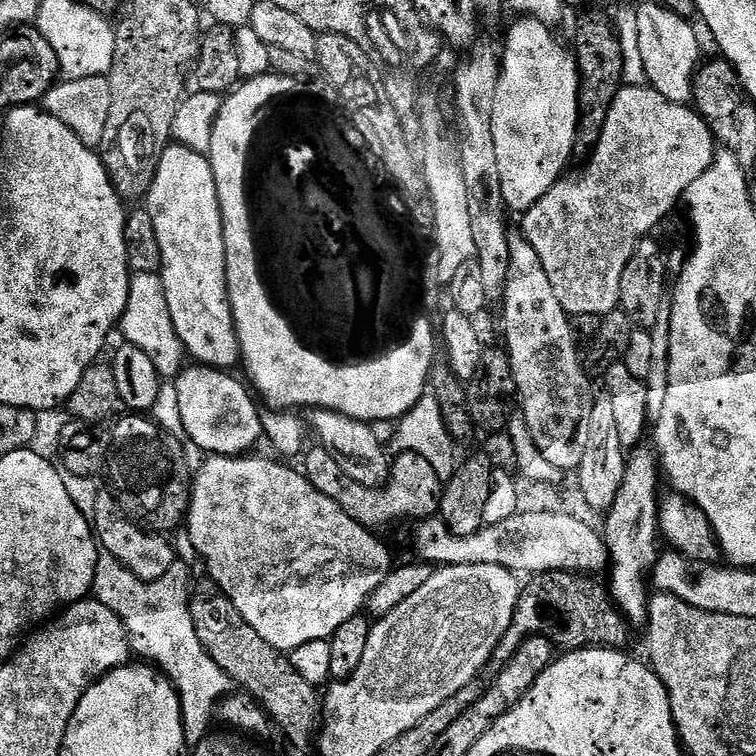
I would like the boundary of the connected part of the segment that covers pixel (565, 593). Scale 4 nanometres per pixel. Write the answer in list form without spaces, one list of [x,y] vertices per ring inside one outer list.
[[[541,572],[533,575],[528,585],[519,589],[515,597],[516,608],[513,614],[513,622],[506,634],[499,642],[489,658],[486,672],[489,677],[499,676],[501,670],[516,657],[516,652],[524,647],[529,640],[540,638],[547,634],[553,645],[560,650],[575,650],[578,648],[603,648],[611,646],[617,650],[625,647],[624,643],[628,640],[627,619],[622,618],[622,613],[616,607],[615,600],[612,599],[612,593],[607,587],[599,584],[599,579],[593,578],[588,574],[577,574],[575,572]]]

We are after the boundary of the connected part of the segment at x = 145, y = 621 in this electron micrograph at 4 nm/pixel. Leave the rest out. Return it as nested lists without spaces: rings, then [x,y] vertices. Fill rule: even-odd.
[[[116,559],[102,564],[103,574],[93,580],[93,593],[123,622],[129,633],[129,644],[143,659],[156,665],[175,686],[179,694],[180,713],[184,715],[184,743],[195,746],[209,735],[214,713],[221,700],[233,691],[232,679],[210,658],[200,644],[191,612],[192,578],[186,568],[174,564],[169,575],[145,582]],[[104,570],[106,574],[104,575]]]

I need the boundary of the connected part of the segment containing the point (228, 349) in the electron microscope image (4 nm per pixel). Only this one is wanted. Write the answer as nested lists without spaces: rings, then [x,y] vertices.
[[[181,144],[168,145],[161,151],[159,158],[159,165],[156,168],[156,177],[154,182],[151,183],[148,195],[145,197],[144,203],[147,212],[150,214],[151,222],[156,228],[158,236],[158,244],[160,250],[160,281],[162,283],[162,292],[164,293],[166,306],[168,307],[169,318],[172,320],[172,326],[176,331],[176,336],[183,344],[185,353],[189,357],[196,359],[193,360],[197,365],[207,366],[210,368],[219,368],[221,370],[232,370],[236,363],[241,363],[242,353],[240,351],[240,338],[236,326],[236,319],[232,317],[232,302],[230,299],[230,289],[228,287],[228,279],[225,272],[225,240],[224,240],[224,221],[223,212],[220,209],[220,203],[217,198],[217,186],[214,182],[212,165],[209,163],[207,157],[200,154],[187,146]]]

